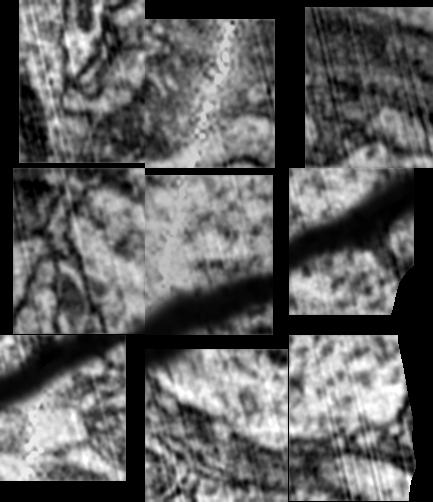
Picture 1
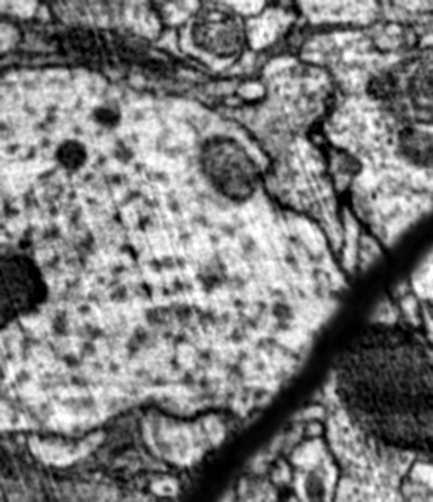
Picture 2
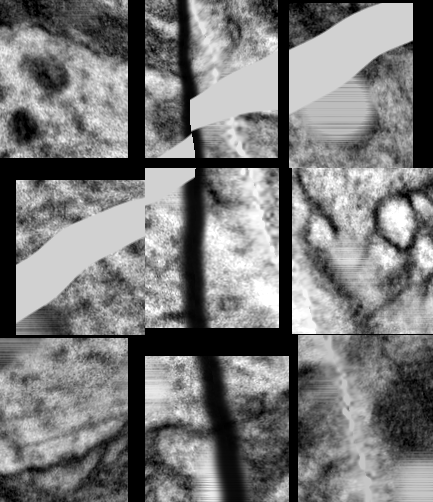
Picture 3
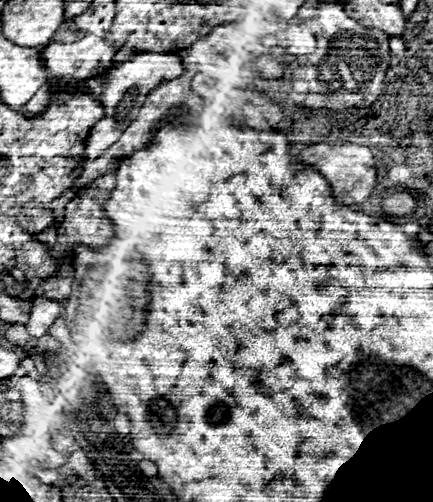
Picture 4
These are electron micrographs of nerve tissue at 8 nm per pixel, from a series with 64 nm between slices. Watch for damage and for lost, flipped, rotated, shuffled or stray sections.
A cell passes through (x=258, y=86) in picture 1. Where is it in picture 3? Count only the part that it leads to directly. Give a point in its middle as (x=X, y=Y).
(x=170, y=495)

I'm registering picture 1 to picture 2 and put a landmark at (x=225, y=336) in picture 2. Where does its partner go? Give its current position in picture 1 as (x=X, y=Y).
(x=191, y=242)

